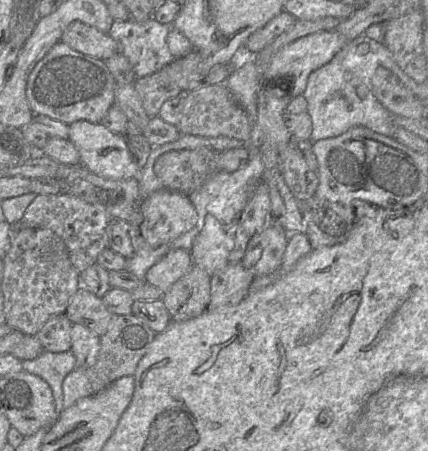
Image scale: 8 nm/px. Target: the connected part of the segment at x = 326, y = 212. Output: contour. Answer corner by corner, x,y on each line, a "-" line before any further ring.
314,195
303,202
301,214
306,223
305,235
313,249
345,242
354,227
352,215
344,204

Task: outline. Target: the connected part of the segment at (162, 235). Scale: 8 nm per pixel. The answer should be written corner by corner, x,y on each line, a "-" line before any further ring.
166,188
141,199
140,215
140,235
151,247
177,239
195,227
198,220
188,196

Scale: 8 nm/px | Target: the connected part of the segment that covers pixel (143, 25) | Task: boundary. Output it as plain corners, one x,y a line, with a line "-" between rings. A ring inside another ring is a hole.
154,17
145,22
131,18
114,20
109,34
118,44
119,53
128,59
136,77
140,78
176,59
167,44
171,27
172,24
161,24

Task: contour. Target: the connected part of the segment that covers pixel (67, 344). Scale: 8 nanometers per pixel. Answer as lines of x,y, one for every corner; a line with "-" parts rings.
65,314
53,316
43,325
35,337
46,352
69,352
72,346
72,325

